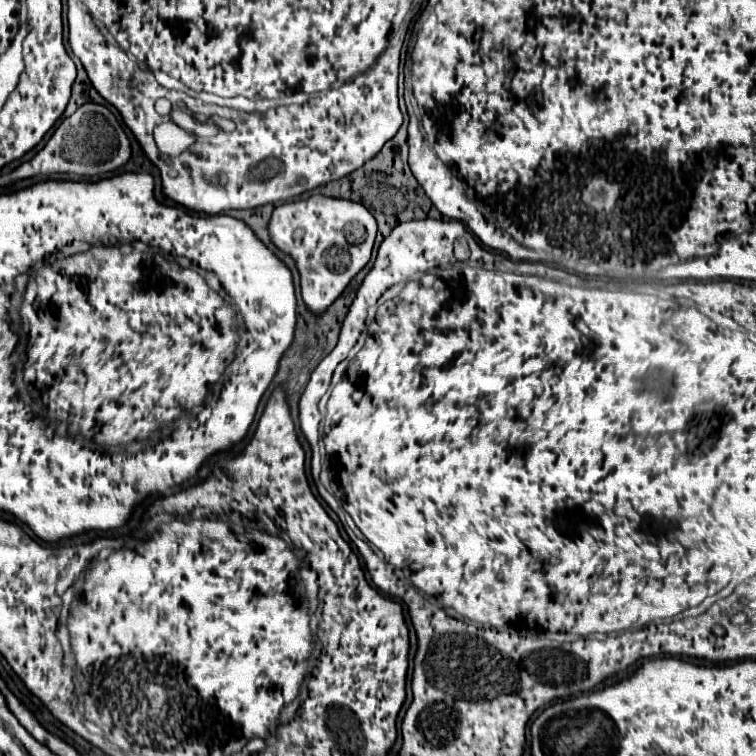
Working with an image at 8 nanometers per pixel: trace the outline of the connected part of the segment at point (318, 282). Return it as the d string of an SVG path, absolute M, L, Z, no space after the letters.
M313 194L305 200L279 204L269 220L269 234L279 250L293 256L301 274L301 296L307 308L319 314L369 262L377 222L361 202Z

